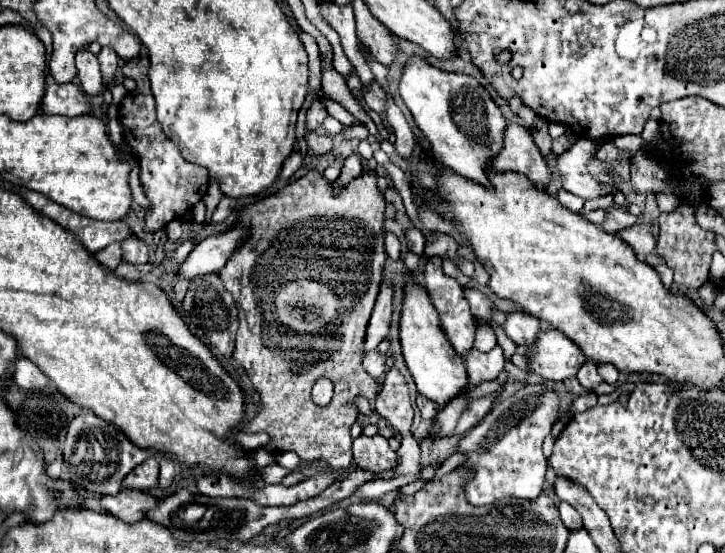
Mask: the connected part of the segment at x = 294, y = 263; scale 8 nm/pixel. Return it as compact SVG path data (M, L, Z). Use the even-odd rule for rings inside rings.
M364 166L364 170L334 196L334 182L310 170L280 192L250 204L240 212L240 222L246 224L252 234L220 270L220 278L234 294L240 312L234 360L246 368L252 384L262 396L262 410L244 430L268 432L272 436L272 444L268 446L270 452L292 450L302 460L326 460L338 474L346 474L352 464L350 428L358 418L356 398L362 396L372 400L382 390L382 382L372 378L362 366L366 326L386 262L386 200L378 190L378 178L374 170ZM318 378L328 378L334 384L334 398L328 406L316 406L310 398L310 390Z

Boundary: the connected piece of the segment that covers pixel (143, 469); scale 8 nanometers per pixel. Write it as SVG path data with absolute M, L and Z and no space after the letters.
M148 458L146 462L142 462L142 466L136 466L126 478L124 478L124 486L126 488L136 488L136 490L150 490L158 486L158 460L156 458Z

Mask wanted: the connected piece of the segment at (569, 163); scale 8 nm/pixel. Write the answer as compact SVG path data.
M580 138L568 152L564 152L560 156L556 170L562 174L564 190L568 190L584 200L616 194L618 188L614 184L598 182L588 174L586 162L592 158L590 152L592 152L592 142L586 138Z

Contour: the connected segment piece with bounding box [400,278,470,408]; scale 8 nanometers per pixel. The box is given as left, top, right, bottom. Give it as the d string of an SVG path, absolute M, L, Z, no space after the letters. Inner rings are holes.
M410 278L410 284L406 286L406 298L404 298L402 322L400 322L400 338L402 338L402 352L404 352L406 366L422 396L426 396L428 400L436 402L442 408L470 386L464 360L454 352L452 344L448 342L442 330L438 312L434 310L426 290L418 286L412 278Z

